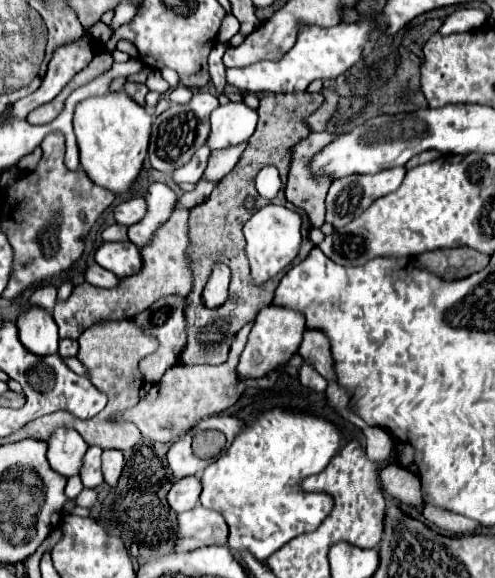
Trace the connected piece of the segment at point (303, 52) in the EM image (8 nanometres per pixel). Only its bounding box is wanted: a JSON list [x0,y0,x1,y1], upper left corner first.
[227,21,379,93]

